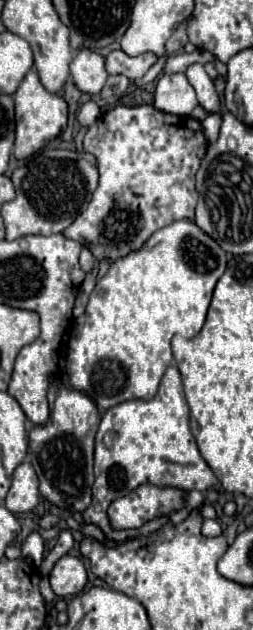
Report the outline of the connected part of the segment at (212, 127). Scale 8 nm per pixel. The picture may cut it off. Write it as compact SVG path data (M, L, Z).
M219 112L207 114L207 118L203 120L203 132L205 132L205 136L207 136L209 142L215 142L217 140L219 126L221 126L221 114Z

